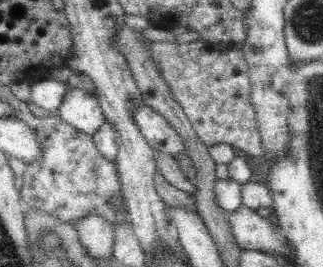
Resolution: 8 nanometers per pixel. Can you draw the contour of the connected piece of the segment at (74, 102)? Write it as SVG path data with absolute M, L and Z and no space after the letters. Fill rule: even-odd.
M75 87L69 88L65 93L63 103L56 114L68 125L88 135L95 135L97 129L105 123L105 115L98 97Z

